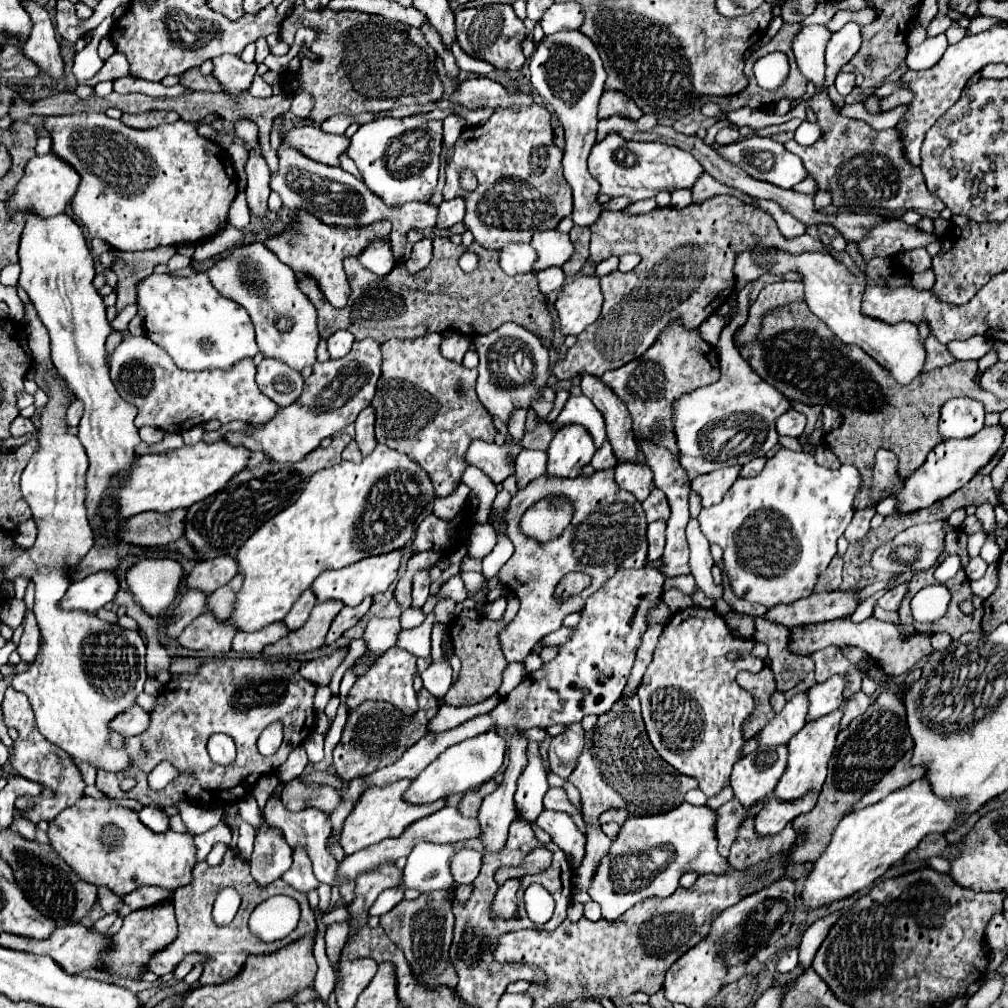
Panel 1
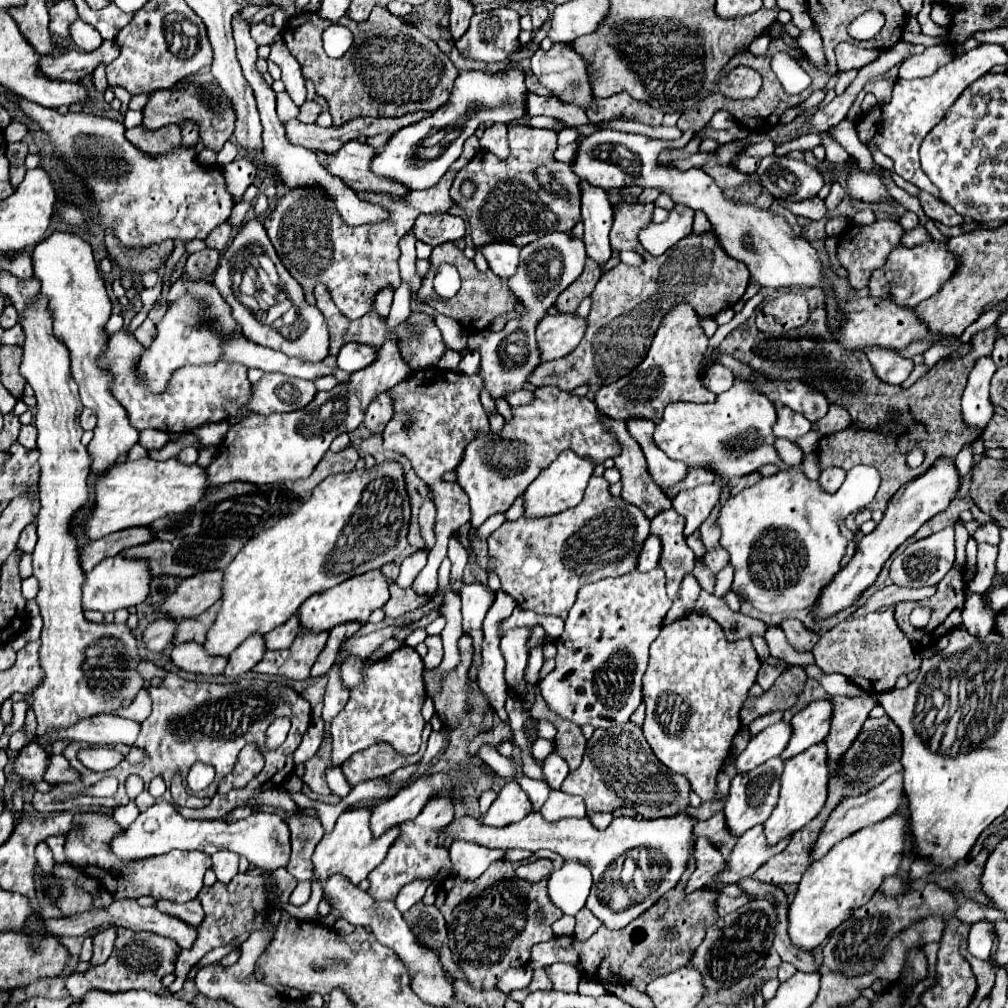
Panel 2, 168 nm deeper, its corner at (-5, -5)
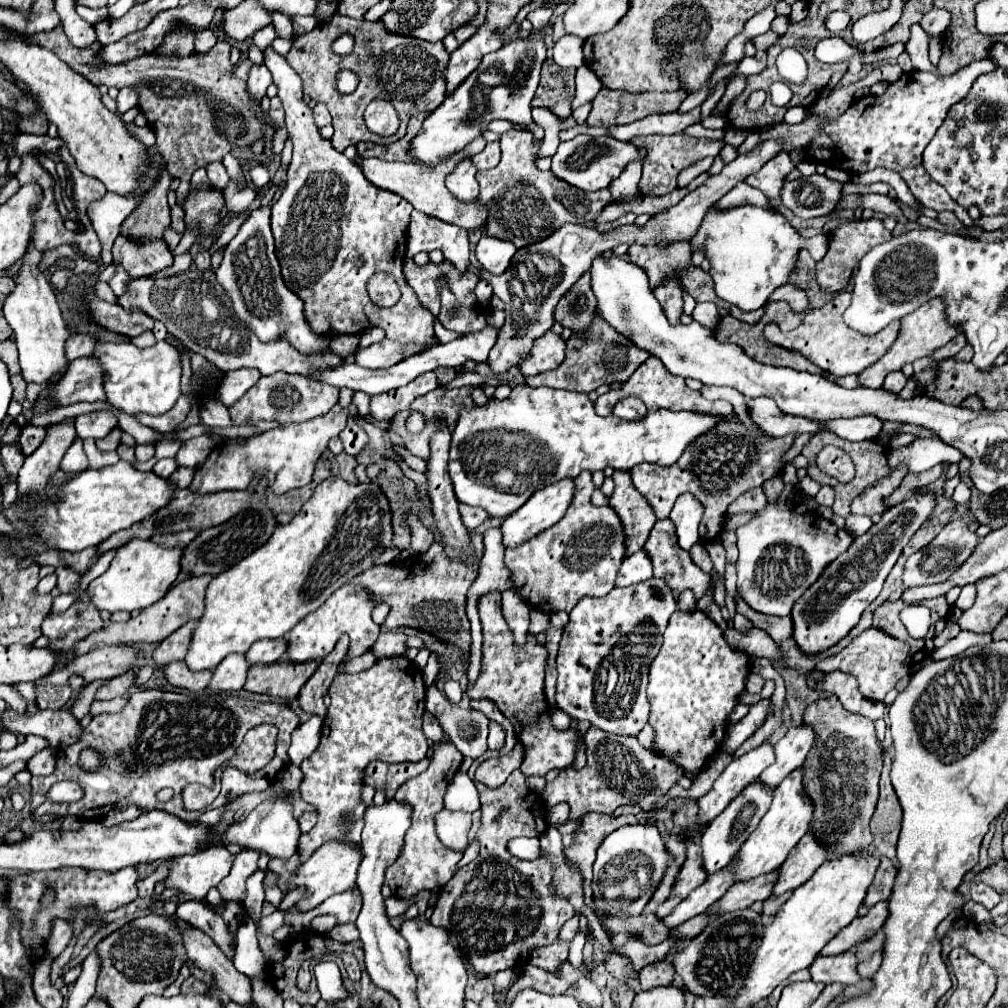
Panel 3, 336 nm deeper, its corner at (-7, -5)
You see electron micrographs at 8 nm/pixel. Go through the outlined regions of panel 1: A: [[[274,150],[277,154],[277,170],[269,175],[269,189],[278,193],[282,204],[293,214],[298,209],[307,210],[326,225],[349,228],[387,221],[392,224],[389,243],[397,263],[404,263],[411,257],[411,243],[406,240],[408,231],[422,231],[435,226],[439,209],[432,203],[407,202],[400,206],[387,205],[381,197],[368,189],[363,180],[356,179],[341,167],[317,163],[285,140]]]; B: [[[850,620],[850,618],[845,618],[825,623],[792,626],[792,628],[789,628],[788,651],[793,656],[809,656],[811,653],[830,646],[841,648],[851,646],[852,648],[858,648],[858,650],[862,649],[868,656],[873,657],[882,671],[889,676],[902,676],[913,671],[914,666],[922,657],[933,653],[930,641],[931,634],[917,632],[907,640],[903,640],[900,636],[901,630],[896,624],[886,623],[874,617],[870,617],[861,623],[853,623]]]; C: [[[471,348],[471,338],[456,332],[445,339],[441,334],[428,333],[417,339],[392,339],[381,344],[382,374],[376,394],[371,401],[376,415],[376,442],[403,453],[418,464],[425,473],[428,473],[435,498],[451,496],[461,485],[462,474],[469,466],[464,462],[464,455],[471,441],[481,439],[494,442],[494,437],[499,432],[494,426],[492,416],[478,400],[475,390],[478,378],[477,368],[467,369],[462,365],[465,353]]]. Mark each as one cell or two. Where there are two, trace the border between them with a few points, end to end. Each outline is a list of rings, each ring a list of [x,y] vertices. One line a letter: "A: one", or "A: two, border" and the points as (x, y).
A: one
B: one
C: two, border (443, 338), (439, 343), (440, 354), (461, 364)

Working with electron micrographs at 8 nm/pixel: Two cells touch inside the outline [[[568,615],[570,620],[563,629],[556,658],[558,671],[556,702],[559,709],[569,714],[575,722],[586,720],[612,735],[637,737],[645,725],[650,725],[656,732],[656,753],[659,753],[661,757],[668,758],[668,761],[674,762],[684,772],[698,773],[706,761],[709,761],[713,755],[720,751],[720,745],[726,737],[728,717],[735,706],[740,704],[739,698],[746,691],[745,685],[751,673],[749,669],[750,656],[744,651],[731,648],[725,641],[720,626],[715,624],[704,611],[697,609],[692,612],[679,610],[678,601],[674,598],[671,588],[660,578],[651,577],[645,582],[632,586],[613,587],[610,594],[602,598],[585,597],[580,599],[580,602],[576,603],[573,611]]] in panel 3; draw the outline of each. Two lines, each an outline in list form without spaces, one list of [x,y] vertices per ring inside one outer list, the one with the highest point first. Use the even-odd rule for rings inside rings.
[[[651,577],[649,580],[645,580],[645,582],[640,582],[639,584],[633,584],[632,586],[613,587],[610,594],[607,594],[602,598],[585,597],[580,599],[580,602],[576,603],[573,611],[568,614],[570,620],[563,629],[562,639],[559,644],[558,655],[556,658],[558,671],[556,702],[559,709],[563,710],[566,714],[569,714],[575,722],[578,720],[586,720],[595,727],[599,727],[601,730],[612,735],[637,737],[639,732],[643,730],[643,727],[648,725],[649,721],[650,705],[646,696],[649,667],[651,667],[651,662],[653,662],[661,645],[663,645],[664,631],[666,630],[667,623],[669,623],[669,617],[673,615],[677,609],[678,601],[674,598],[671,588],[667,586],[664,580],[655,577]]]
[[[677,609],[669,617],[663,645],[649,667],[646,687],[650,705],[648,725],[656,732],[656,753],[674,762],[682,771],[696,774],[706,761],[720,751],[720,745],[726,737],[728,717],[735,706],[740,704],[739,698],[746,691],[745,685],[751,673],[749,658],[746,652],[731,648],[727,644],[720,626],[704,611],[695,609],[689,612]]]

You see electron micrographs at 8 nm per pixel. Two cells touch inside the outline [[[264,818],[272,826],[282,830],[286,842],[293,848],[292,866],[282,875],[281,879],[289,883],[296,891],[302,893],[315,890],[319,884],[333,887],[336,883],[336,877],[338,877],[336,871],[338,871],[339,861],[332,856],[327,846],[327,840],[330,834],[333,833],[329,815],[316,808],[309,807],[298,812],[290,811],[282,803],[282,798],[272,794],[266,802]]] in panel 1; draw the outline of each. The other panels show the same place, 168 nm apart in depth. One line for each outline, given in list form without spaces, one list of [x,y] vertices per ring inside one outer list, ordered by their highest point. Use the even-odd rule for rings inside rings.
[[[272,794],[266,802],[264,808],[264,818],[282,830],[283,837],[290,847],[303,846],[305,852],[310,856],[313,866],[313,873],[319,884],[330,885],[333,887],[338,877],[339,861],[332,856],[327,846],[327,840],[331,833],[333,833],[331,819],[327,813],[324,813],[316,808],[306,807],[304,810],[293,812],[287,809],[282,803],[282,798],[278,798],[276,794]]]
[[[303,846],[293,847],[292,860],[292,866],[282,875],[281,879],[302,893],[315,890],[319,882],[314,876],[310,856],[305,852]]]

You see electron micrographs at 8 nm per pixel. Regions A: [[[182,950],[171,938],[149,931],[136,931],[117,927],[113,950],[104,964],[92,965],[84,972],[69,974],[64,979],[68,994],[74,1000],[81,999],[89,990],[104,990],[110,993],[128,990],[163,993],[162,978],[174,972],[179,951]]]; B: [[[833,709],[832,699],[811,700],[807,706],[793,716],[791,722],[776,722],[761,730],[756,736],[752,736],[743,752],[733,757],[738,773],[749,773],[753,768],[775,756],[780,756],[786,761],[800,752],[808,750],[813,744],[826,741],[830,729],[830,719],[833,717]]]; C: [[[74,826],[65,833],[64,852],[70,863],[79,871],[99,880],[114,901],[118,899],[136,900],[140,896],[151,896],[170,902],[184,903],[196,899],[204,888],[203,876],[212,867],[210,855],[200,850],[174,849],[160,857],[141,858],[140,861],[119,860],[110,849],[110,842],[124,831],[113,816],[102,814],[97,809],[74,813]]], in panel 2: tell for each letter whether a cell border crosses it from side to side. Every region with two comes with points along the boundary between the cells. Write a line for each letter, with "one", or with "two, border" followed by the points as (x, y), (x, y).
A: one
B: two, border (791, 722), (791, 733), (788, 743), (780, 755)
C: one

